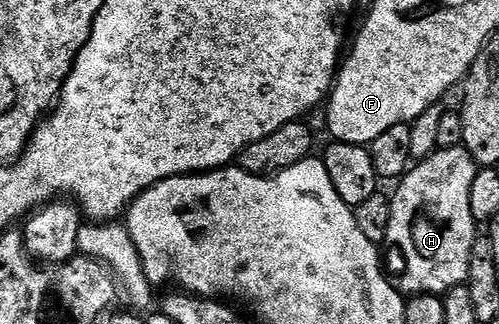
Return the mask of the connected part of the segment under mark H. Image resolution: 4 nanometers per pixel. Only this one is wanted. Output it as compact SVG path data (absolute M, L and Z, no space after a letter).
M462 147L453 149L438 148L434 153L422 158L403 174L399 185L391 197L391 218L387 241L395 244L407 260L407 274L397 281L404 294L433 293L442 295L453 287L464 284L469 275L473 247L477 240L477 223L473 211L469 211L469 191L477 172L475 160L469 151Z

